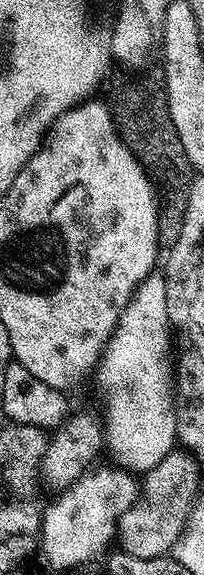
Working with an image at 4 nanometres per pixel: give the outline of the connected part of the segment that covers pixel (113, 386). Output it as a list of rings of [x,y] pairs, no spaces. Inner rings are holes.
[[[152,273],[143,278],[134,295],[127,302],[126,309],[119,314],[119,323],[109,341],[103,346],[93,380],[99,386],[107,408],[101,414],[105,428],[105,447],[118,466],[132,472],[145,473],[157,465],[170,451],[176,450],[175,412],[173,410],[173,363],[167,360],[167,350],[172,350],[167,321],[167,280],[162,274]]]

